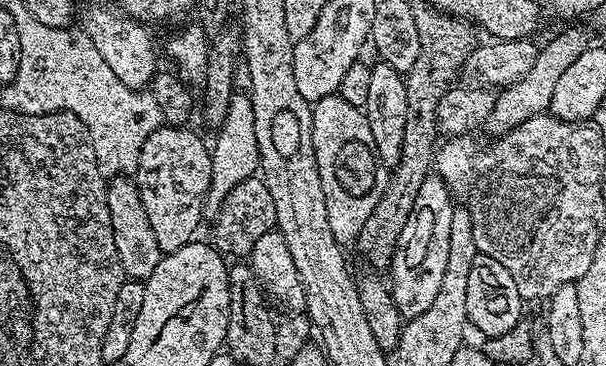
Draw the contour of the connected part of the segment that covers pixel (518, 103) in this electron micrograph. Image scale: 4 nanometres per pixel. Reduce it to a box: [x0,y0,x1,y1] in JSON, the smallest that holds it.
[486,30,589,136]

